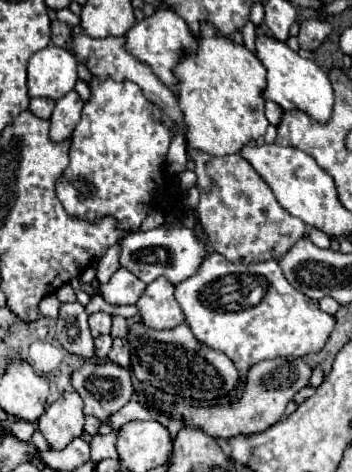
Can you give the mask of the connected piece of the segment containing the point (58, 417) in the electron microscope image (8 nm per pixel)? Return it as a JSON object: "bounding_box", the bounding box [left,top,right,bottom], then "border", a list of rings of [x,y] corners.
{"bounding_box":[38,392,84,450],"border":[[[78,392],[62,394],[46,412],[38,418],[38,430],[46,438],[52,450],[64,450],[70,440],[84,432],[82,398]]]}

